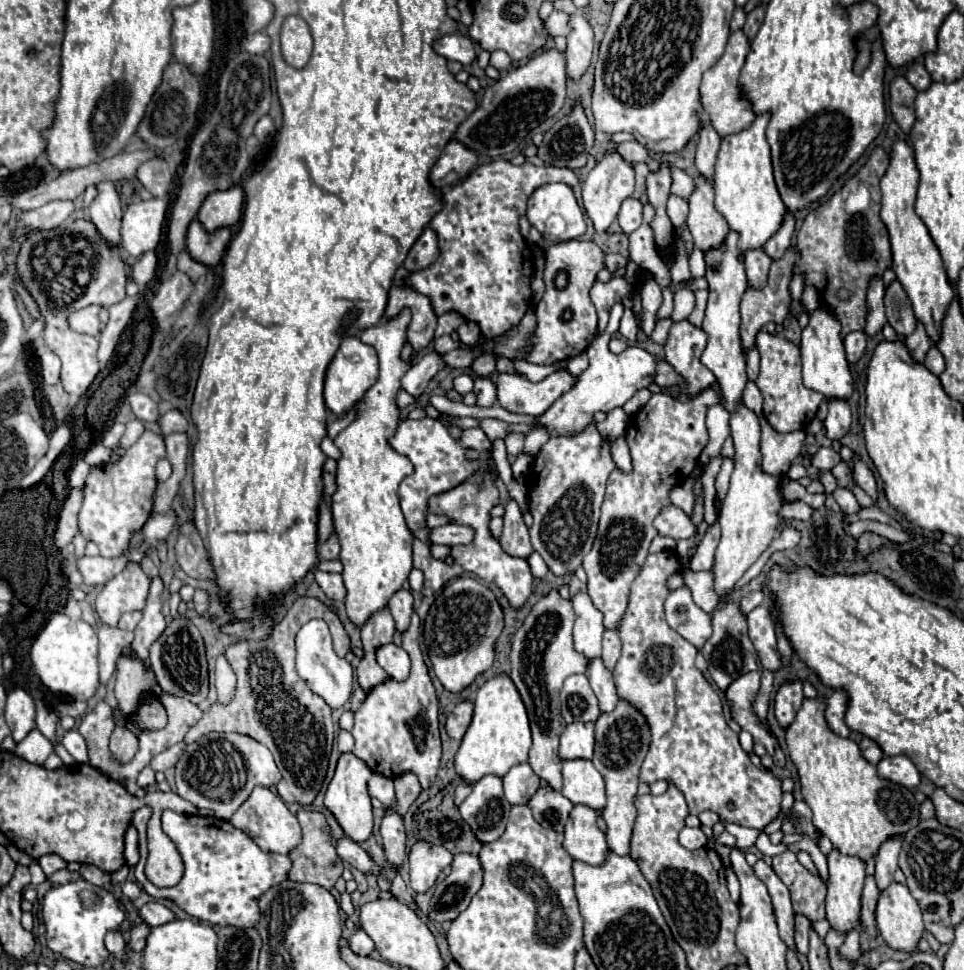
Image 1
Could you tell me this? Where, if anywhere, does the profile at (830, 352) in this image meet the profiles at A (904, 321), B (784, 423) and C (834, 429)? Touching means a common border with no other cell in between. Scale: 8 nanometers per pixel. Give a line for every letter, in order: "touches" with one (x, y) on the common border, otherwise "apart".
A: apart
B: touches (802, 379)
C: touches (839, 398)

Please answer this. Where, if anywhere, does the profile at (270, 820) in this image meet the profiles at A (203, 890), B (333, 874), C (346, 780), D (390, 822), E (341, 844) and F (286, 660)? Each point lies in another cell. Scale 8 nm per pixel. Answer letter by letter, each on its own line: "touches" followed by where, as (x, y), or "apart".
A: touches (254, 841)
B: touches (301, 835)
C: apart
D: apart
E: apart
F: touches (279, 796)

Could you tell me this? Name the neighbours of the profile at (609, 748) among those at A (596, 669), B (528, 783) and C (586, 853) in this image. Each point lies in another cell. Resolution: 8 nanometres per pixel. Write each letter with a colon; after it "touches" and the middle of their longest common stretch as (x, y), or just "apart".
A: touches (611, 710)
B: apart
C: touches (606, 841)

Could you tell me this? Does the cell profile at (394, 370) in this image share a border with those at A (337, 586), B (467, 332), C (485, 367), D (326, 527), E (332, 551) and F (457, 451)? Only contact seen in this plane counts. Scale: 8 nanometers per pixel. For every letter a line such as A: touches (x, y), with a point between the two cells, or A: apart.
A: touches (344, 586)
B: apart
C: apart
D: touches (331, 517)
E: touches (339, 544)
F: touches (403, 478)

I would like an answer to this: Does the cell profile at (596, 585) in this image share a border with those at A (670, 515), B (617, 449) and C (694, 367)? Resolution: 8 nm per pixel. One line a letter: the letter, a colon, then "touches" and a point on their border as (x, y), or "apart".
A: touches (656, 515)
B: touches (630, 456)
C: touches (681, 400)

